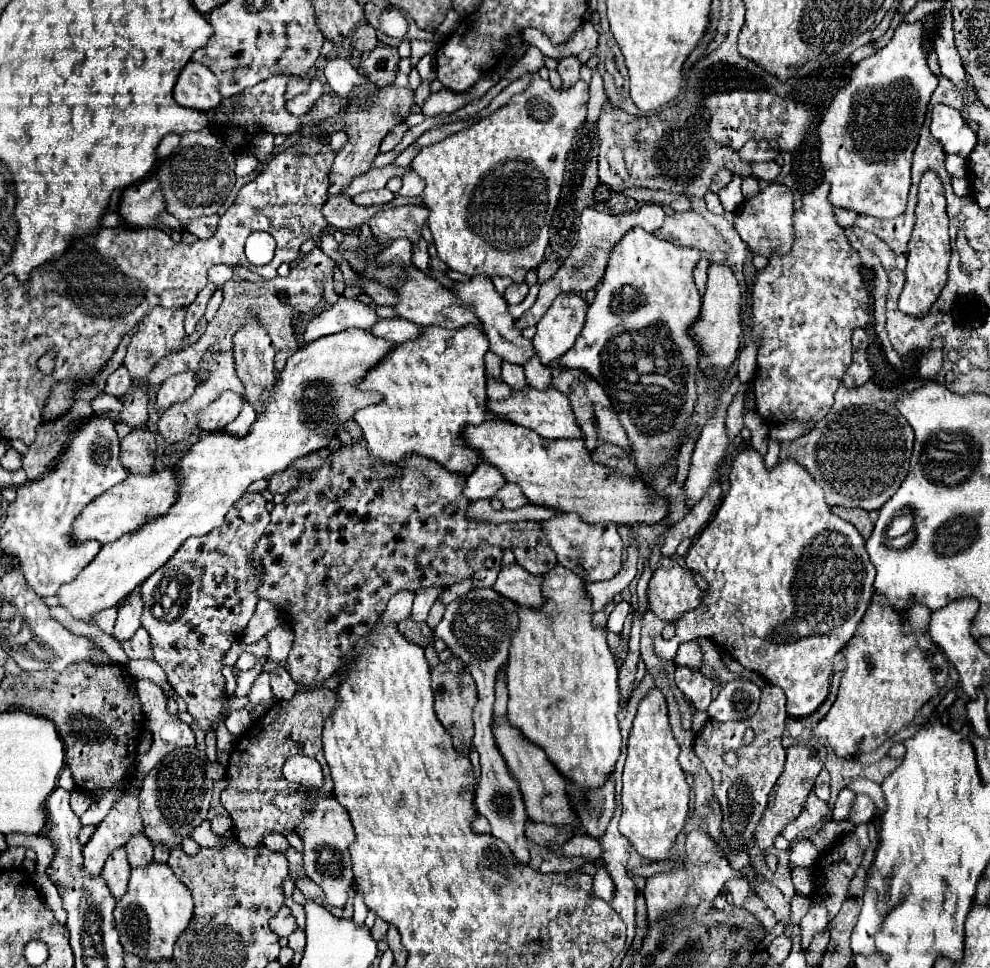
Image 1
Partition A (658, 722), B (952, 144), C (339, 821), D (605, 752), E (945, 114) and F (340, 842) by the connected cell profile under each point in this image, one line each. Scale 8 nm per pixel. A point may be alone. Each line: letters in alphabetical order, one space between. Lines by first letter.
A
B E
C F
D

